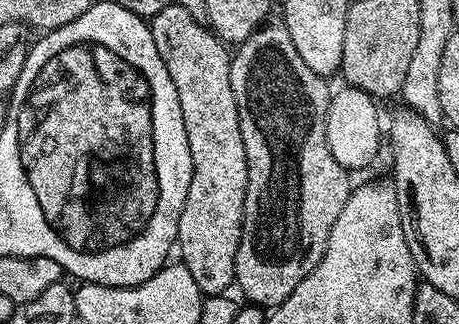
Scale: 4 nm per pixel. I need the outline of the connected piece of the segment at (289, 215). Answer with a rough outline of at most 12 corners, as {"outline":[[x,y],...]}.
{"outline":[[286,26],[233,50],[248,187],[234,280],[276,307],[320,263],[351,174],[327,78]]}

